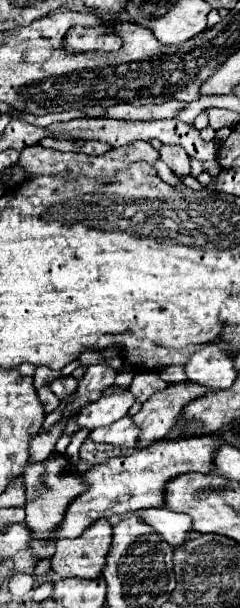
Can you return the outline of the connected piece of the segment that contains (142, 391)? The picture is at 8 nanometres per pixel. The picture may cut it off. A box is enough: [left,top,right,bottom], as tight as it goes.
[128,373,168,403]

